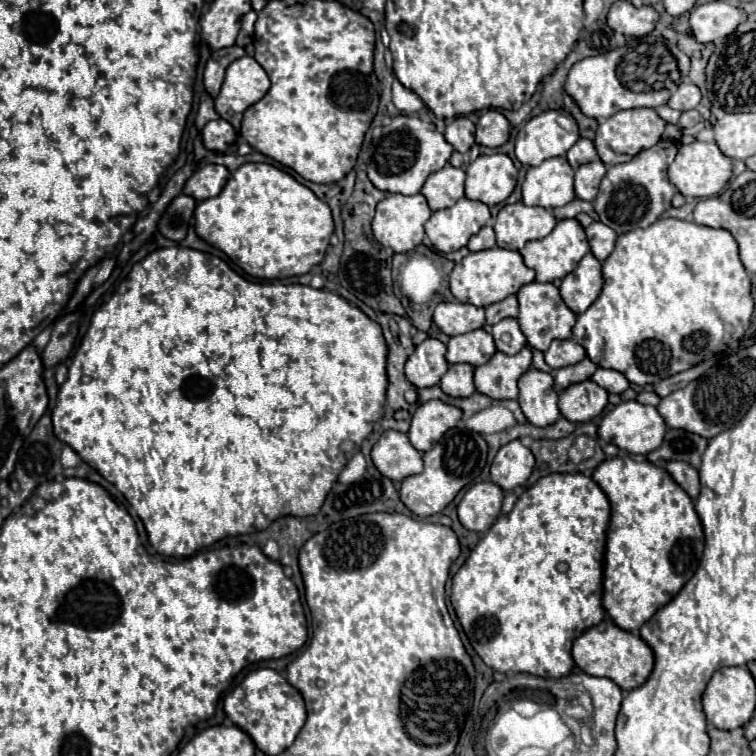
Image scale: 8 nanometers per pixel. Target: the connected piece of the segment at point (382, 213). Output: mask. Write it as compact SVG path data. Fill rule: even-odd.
M389 194L383 202L377 204L375 218L373 218L373 236L381 246L393 248L393 252L397 254L407 254L423 242L423 236L425 236L423 224L429 220L429 216L431 216L431 210L423 194L415 194L415 196Z

